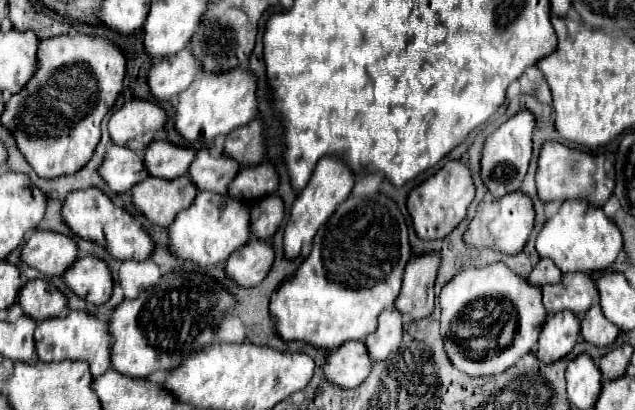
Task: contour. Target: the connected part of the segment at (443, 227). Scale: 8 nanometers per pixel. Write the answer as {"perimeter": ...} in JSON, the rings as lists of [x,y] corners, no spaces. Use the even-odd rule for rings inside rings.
{"perimeter":[[[448,160],[436,174],[432,174],[426,182],[418,184],[408,196],[408,212],[412,216],[412,224],[416,234],[422,240],[436,240],[450,234],[464,218],[466,210],[472,204],[476,194],[472,170],[466,160]]]}

